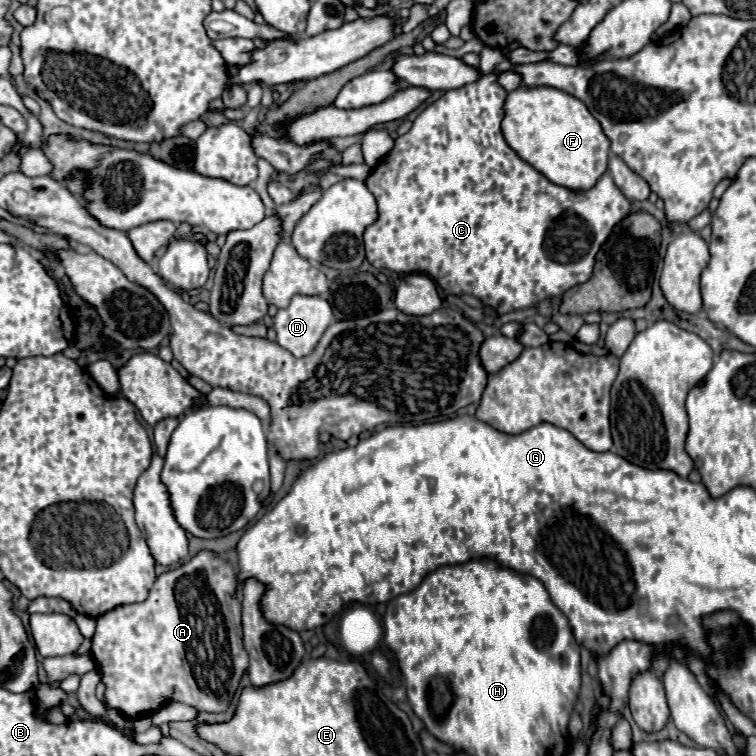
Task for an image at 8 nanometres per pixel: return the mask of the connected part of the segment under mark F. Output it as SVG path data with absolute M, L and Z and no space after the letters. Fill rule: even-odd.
M518 87L506 97L506 117L502 121L506 143L534 169L538 169L552 183L586 191L608 169L610 139L604 135L600 123L592 117L588 107L554 87Z

